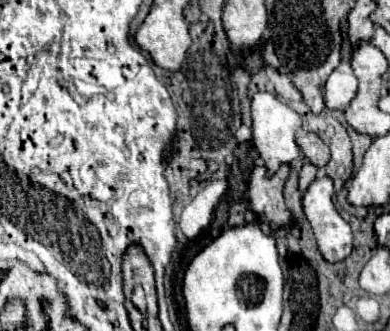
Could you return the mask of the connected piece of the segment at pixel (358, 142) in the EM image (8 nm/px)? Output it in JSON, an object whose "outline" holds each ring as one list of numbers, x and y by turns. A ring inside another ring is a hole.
{"outline":[[346,126,348,128,348,134,352,138,352,150,354,150,354,156,364,156,364,152,370,148,372,144,372,138,366,136,366,134,358,134,352,126]]}

